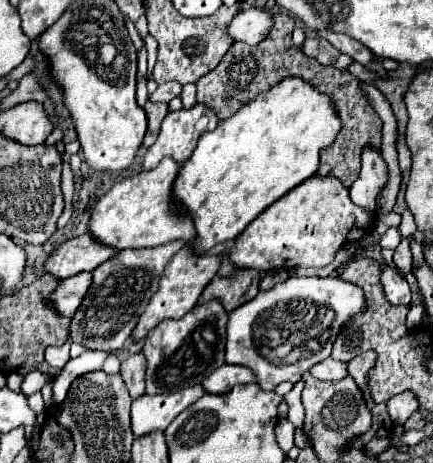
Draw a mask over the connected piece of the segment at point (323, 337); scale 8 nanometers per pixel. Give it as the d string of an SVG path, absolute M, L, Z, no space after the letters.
M290 277L284 283L274 285L268 291L260 291L252 301L246 305L240 305L240 309L234 309L228 315L226 325L226 363L228 365L244 365L252 369L254 377L258 379L260 389L272 391L282 381L300 381L302 373L306 373L316 363L324 361L330 351L336 335L340 333L340 327L354 315L364 311L364 293L360 287L354 287L348 281L342 281L338 277Z

